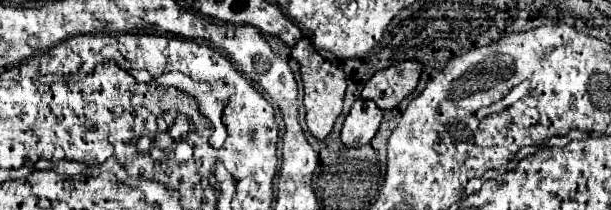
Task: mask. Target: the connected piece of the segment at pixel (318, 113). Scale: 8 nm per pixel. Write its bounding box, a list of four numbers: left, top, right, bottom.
[292,37,346,137]

